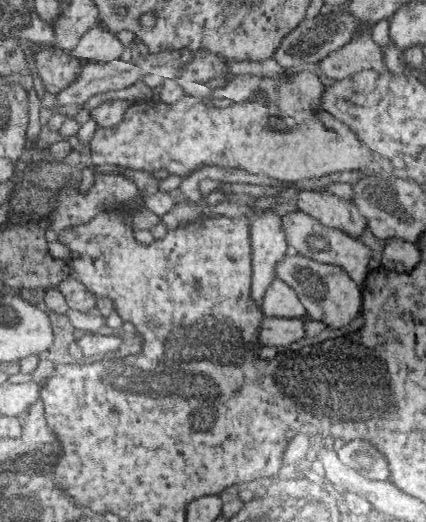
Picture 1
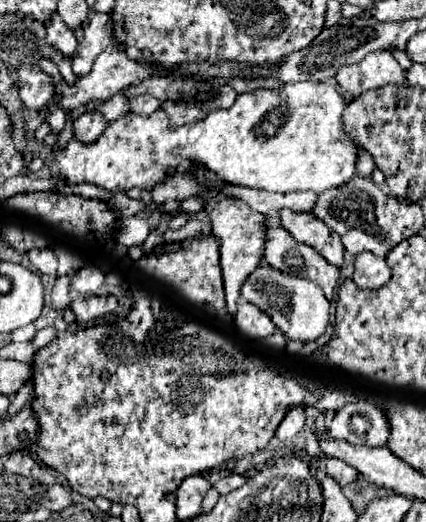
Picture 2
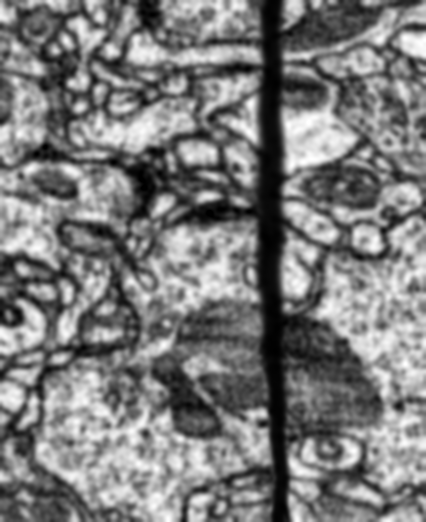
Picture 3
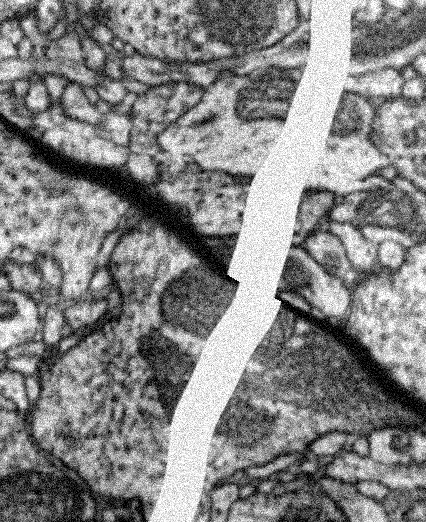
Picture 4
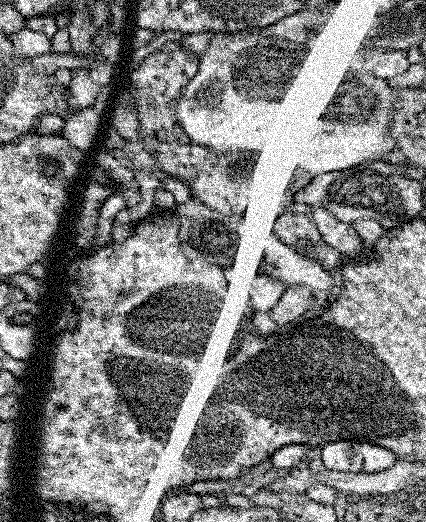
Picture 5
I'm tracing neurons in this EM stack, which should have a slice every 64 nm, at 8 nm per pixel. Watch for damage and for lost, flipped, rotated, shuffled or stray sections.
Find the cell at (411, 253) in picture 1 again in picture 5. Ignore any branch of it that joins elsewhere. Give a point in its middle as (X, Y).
(370, 230)

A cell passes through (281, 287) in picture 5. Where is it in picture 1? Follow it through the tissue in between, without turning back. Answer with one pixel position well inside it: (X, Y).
(281, 301)

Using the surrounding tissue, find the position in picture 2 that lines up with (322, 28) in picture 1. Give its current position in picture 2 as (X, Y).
(336, 43)

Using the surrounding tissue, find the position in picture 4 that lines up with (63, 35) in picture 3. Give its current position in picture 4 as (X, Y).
(14, 34)

